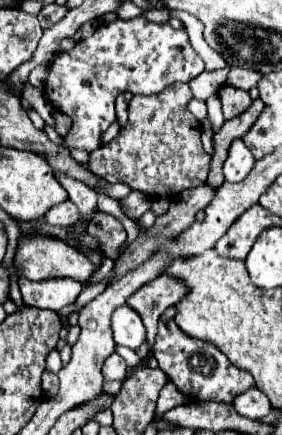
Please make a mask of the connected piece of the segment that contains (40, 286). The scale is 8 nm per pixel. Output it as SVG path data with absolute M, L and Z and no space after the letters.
M25 277L19 281L23 303L37 309L59 311L77 299L83 285L73 283L71 279L51 279L45 283L33 283Z

